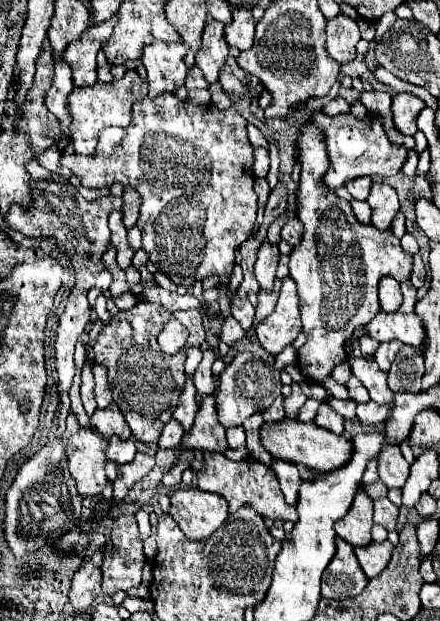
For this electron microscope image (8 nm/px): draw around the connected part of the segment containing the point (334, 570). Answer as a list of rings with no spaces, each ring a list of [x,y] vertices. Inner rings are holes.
[[[336,538],[336,556],[322,574],[322,596],[336,600],[354,598],[366,584],[368,578],[364,576],[360,564],[356,564],[354,548],[346,540]]]

